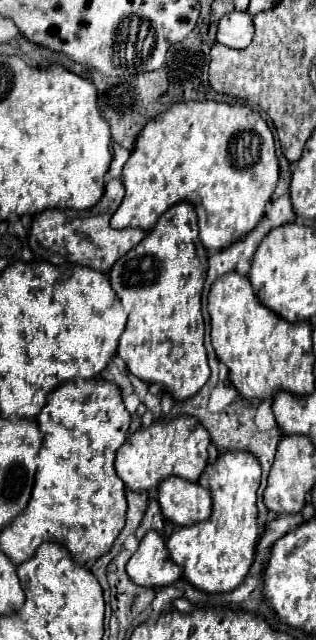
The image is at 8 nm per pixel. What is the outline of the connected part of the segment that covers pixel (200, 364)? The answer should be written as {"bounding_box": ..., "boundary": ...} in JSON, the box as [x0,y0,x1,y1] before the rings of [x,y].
{"bounding_box":[109,203,209,401],"boundary":[[[179,203],[167,209],[157,225],[147,231],[147,237],[127,253],[127,257],[119,259],[111,273],[109,281],[121,299],[123,307],[127,307],[129,321],[121,335],[117,355],[125,361],[127,369],[145,383],[161,383],[167,393],[171,393],[177,401],[185,401],[193,397],[209,379],[207,353],[203,347],[203,315],[201,315],[201,289],[207,275],[207,251],[203,249],[197,227],[197,213],[191,203]]]}

